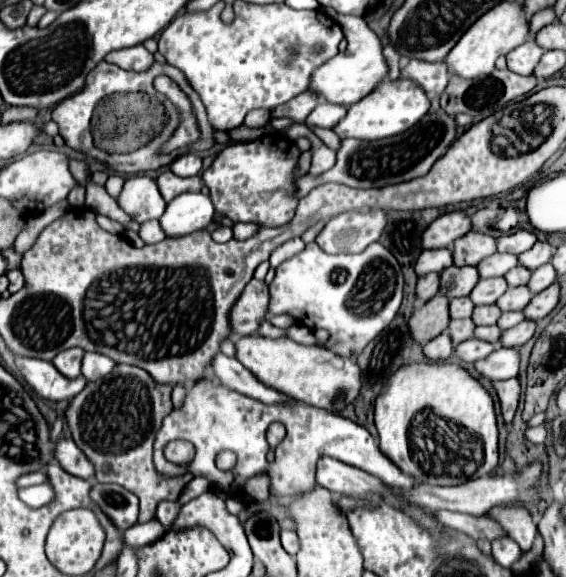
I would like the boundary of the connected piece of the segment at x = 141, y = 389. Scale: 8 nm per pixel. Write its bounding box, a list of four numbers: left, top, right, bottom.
[66,365,190,523]

